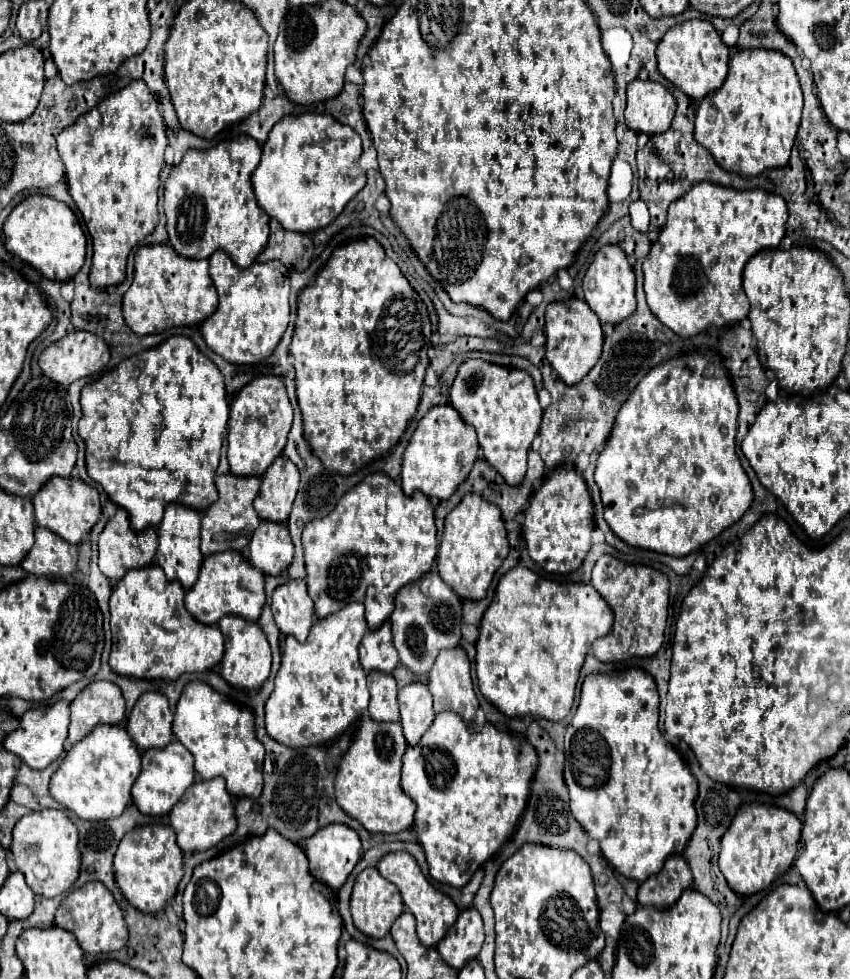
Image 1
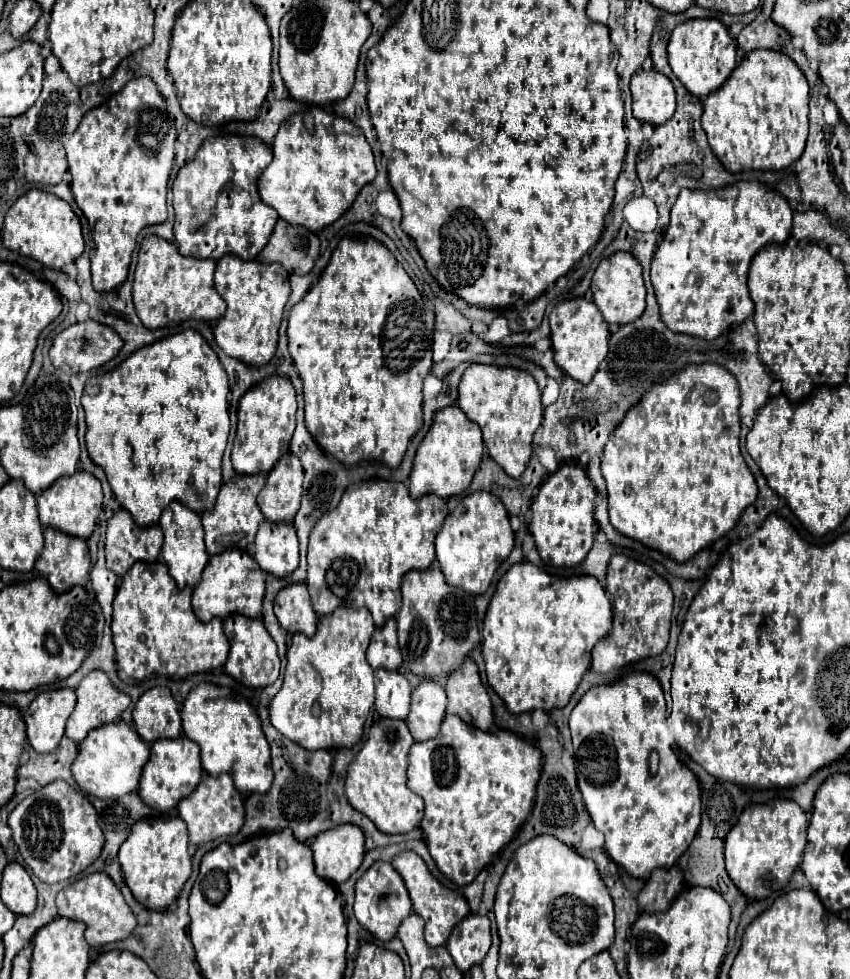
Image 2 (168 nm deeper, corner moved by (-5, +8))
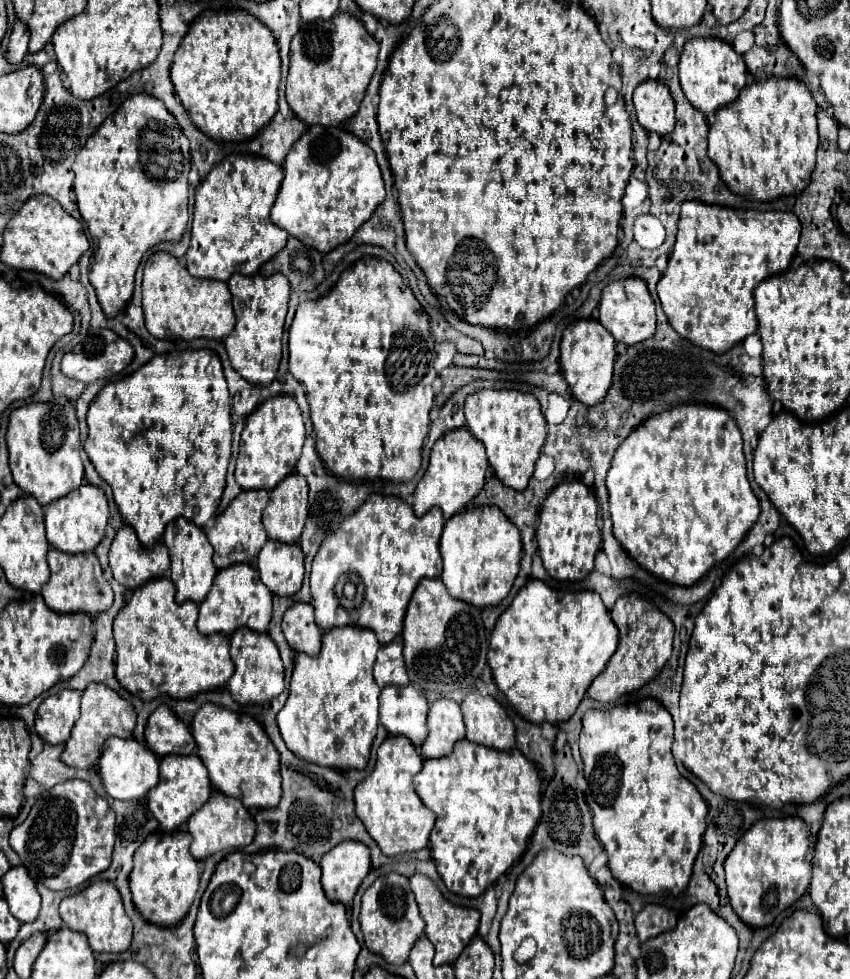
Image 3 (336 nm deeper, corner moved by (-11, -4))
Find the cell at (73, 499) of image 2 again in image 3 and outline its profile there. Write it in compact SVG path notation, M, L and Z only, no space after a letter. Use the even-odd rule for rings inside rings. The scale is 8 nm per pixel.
M82 484L78 490L70 492L68 496L46 506L44 520L46 520L48 542L54 548L68 552L68 554L90 552L104 538L108 516L110 516L110 508L108 508L108 500L106 500L104 490L98 486L92 486L92 484Z

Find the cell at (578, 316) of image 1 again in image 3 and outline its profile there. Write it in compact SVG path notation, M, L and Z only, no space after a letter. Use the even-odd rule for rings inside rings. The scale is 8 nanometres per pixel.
M576 320L568 324L562 332L560 342L560 372L576 400L586 406L602 402L612 382L612 368L616 360L616 340L598 320Z

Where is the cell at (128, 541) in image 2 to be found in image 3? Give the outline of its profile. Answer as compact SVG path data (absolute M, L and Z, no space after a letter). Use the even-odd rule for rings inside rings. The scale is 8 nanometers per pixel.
M122 526L110 546L110 568L114 580L134 590L152 578L160 578L168 572L168 550L162 542L152 548L144 548L136 538L132 526Z

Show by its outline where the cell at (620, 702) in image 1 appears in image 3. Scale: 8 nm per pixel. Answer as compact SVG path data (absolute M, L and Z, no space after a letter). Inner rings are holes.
M644 698L636 704L622 704L610 710L588 710L582 720L580 754L584 762L584 776L590 784L586 802L594 812L594 830L610 858L612 876L630 886L634 892L658 894L670 892L679 896L688 886L692 864L702 846L706 830L708 806L694 784L684 784L672 756L674 722L670 712L654 698Z

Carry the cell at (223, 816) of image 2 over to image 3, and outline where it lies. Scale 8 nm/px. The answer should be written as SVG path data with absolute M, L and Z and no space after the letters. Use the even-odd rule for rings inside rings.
M214 792L208 798L208 804L200 808L200 812L194 812L188 818L188 832L194 838L190 852L196 860L204 860L220 850L242 850L254 840L256 822L252 820L250 812L244 808L244 804L232 796L226 796L222 792Z

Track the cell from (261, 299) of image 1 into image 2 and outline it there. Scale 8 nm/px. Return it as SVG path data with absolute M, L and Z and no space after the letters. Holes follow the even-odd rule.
M226 254L216 264L216 290L224 296L228 310L224 318L216 322L214 336L218 346L232 358L262 366L268 364L276 352L278 328L282 312L290 296L290 274L280 264L262 264L258 260L242 260L234 254Z

